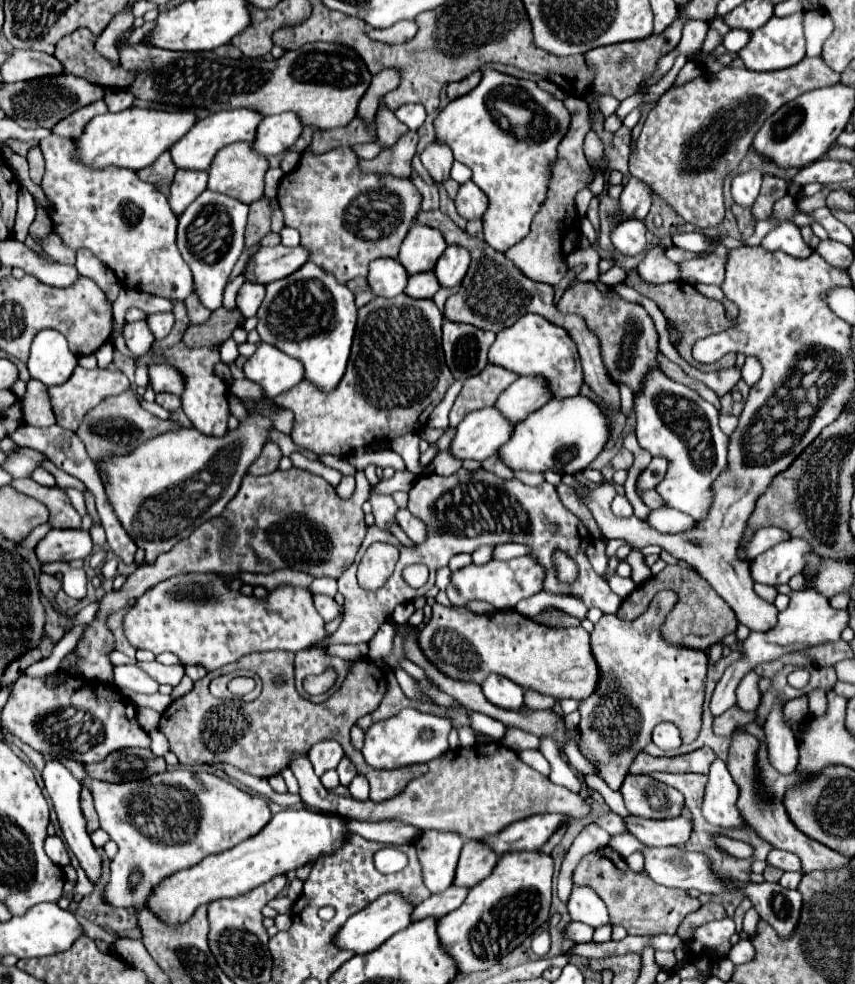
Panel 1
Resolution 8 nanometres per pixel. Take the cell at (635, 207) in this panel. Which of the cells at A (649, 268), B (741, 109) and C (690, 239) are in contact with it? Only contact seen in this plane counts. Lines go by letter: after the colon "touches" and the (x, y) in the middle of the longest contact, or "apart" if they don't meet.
A: apart
B: touches (644, 183)
C: apart

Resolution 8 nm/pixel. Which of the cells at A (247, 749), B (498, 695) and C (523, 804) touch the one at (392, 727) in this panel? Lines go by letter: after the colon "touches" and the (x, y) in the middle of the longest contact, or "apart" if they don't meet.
A: touches (388, 769)
B: apart
C: touches (438, 756)

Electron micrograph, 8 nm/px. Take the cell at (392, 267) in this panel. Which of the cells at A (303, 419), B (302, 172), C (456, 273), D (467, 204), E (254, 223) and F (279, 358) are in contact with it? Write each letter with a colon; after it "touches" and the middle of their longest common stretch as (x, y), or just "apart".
A: touches (389, 297)
B: touches (378, 258)
C: apart
D: apart
E: apart
F: apart

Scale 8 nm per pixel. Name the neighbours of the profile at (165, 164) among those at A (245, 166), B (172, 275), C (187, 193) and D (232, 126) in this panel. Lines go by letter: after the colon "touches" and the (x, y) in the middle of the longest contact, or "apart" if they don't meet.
A: apart
B: touches (151, 184)
C: touches (170, 182)
D: touches (171, 160)

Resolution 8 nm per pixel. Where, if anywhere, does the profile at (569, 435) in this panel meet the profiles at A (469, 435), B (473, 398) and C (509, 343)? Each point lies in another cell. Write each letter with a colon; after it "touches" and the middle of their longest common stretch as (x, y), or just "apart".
A: touches (506, 440)
B: apart
C: touches (567, 397)

